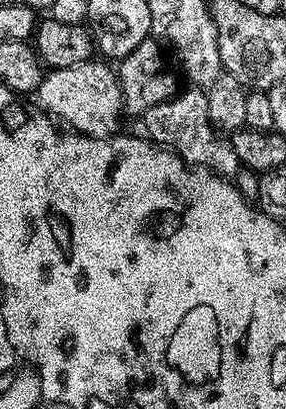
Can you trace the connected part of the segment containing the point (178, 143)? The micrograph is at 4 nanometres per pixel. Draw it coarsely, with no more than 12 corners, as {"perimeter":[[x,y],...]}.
{"perimeter":[[206,91],[174,93],[143,115],[149,141],[194,168],[236,175]]}

